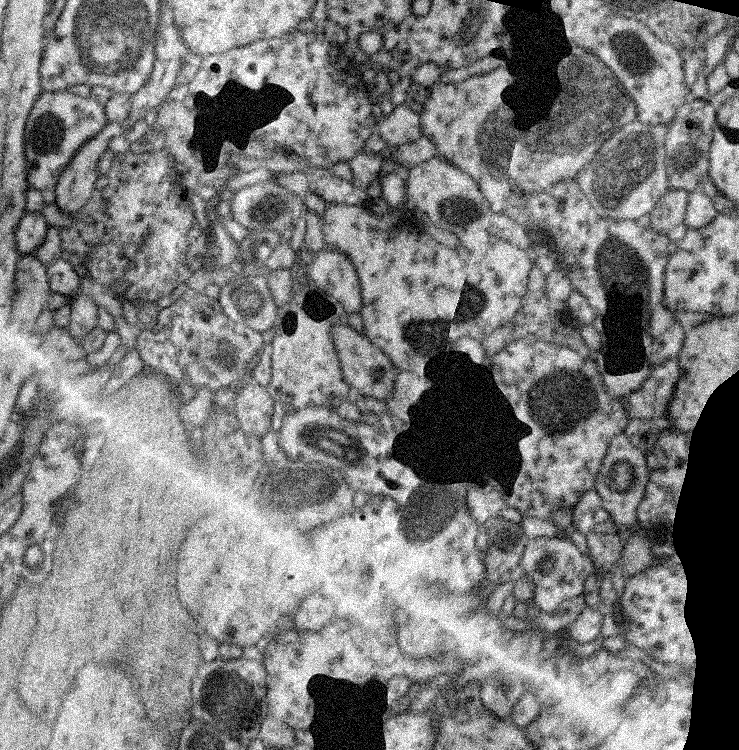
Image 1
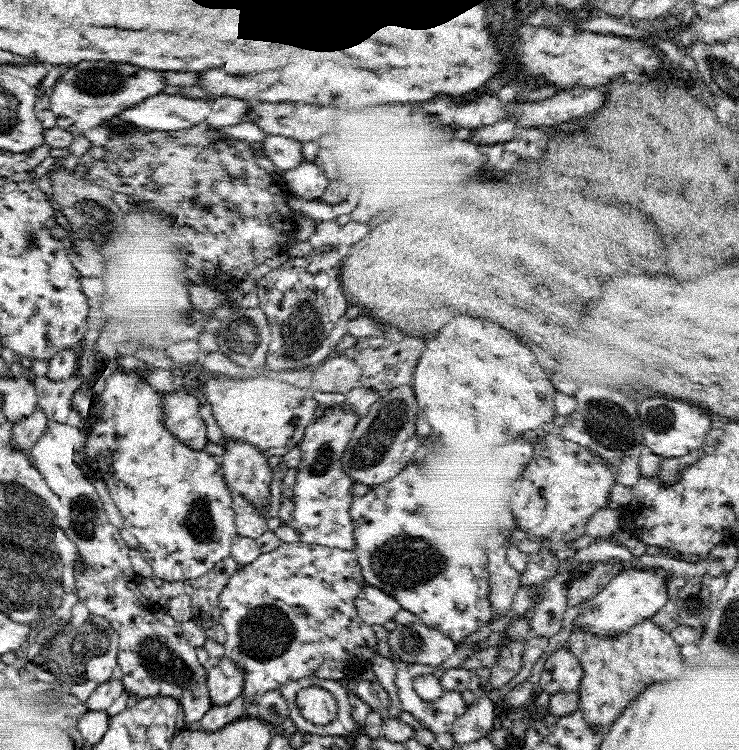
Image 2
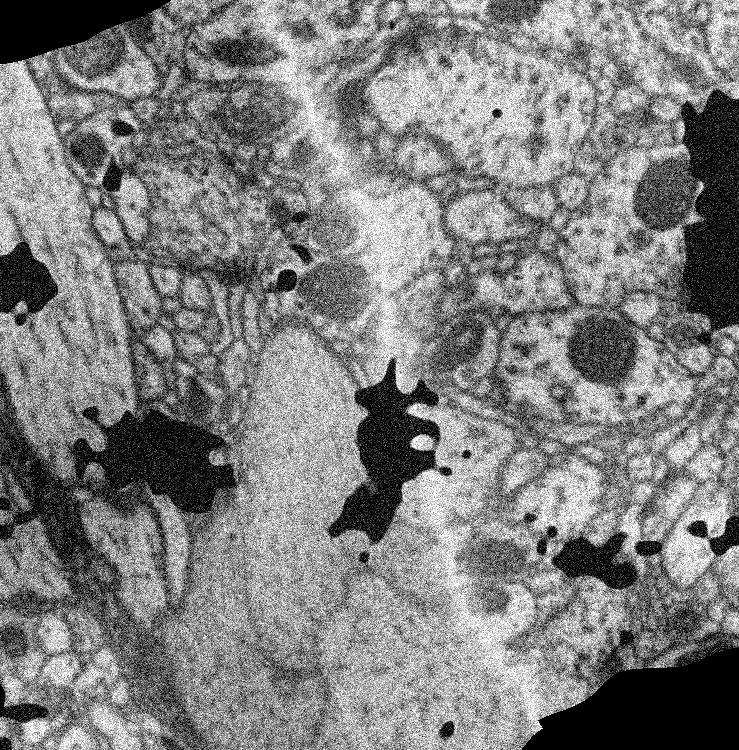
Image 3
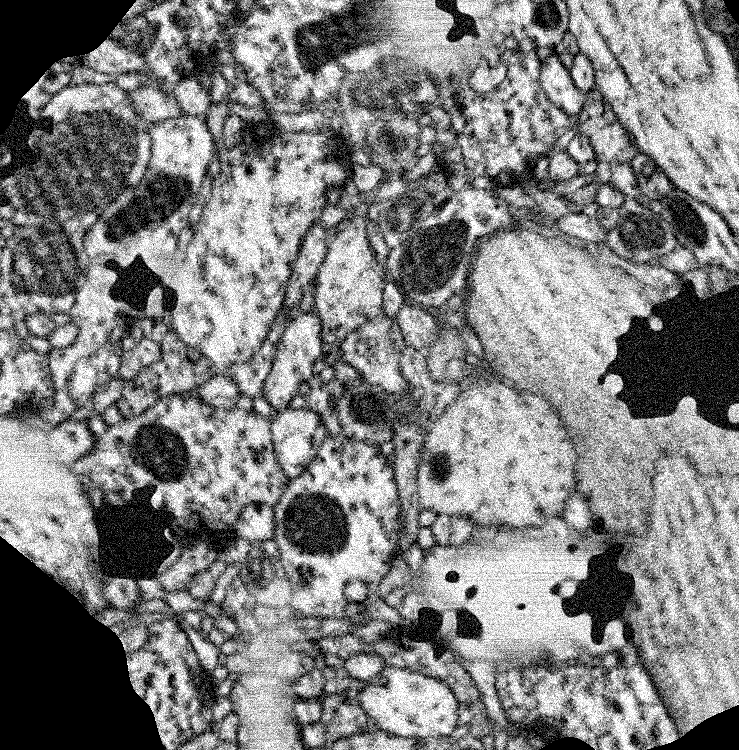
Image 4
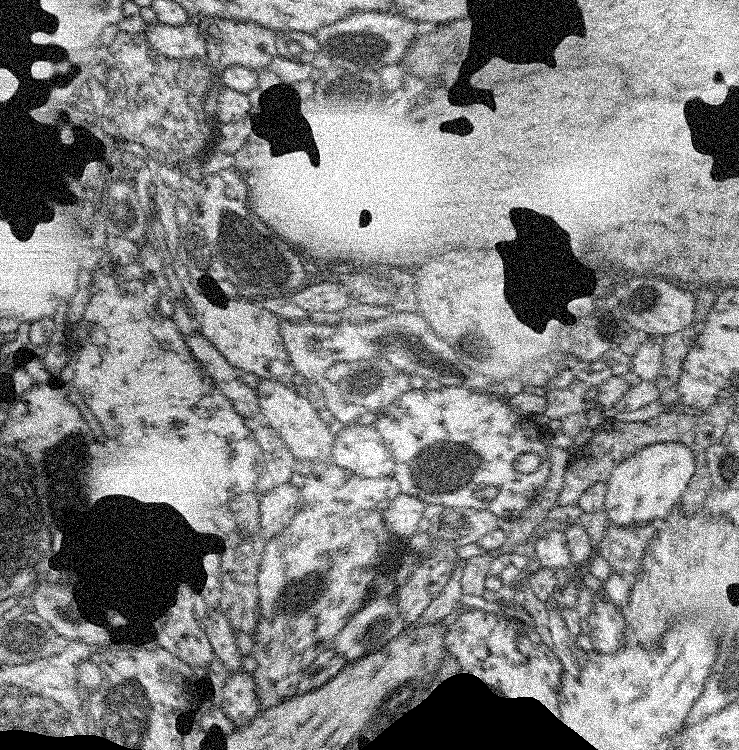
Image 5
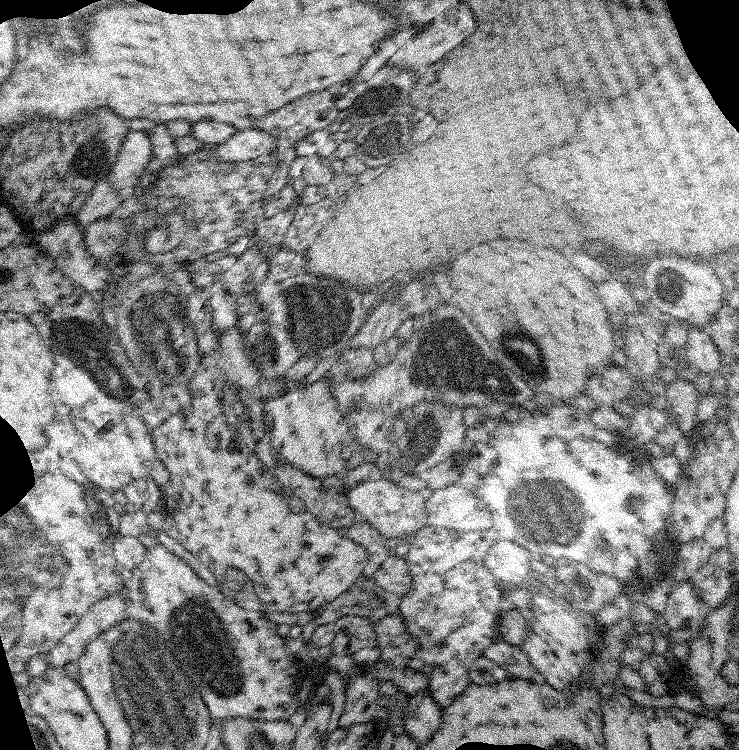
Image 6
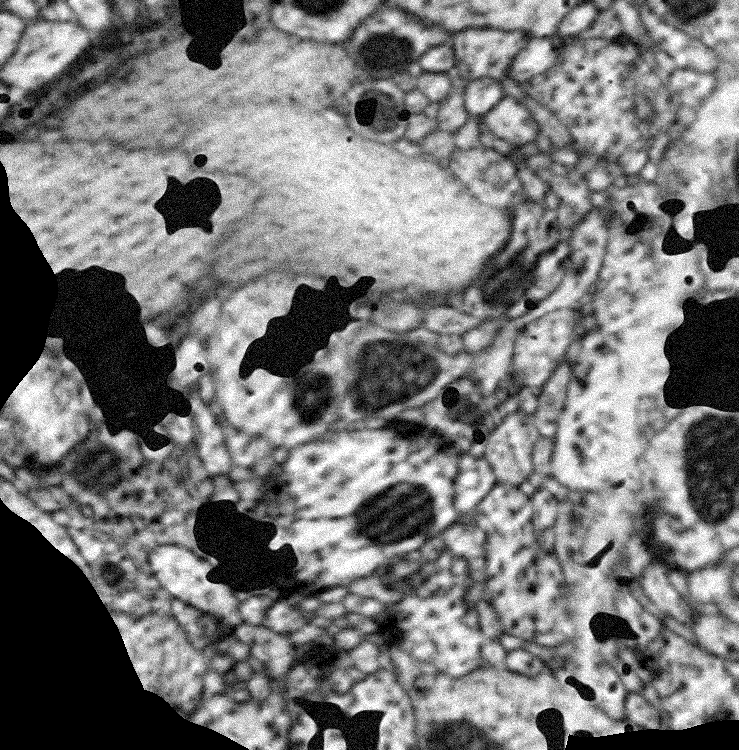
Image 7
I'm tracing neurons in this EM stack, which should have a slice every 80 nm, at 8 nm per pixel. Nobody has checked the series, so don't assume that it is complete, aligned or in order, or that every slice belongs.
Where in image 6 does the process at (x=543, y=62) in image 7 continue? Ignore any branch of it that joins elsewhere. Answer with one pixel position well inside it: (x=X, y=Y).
(x=247, y=145)

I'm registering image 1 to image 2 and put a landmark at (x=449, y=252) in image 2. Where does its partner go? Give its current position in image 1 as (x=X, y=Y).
(x=135, y=502)

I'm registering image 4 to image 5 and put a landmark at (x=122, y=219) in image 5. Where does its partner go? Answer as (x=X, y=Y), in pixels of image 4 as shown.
(x=390, y=137)

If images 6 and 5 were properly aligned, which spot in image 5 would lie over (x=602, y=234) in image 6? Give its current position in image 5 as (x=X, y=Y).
(x=592, y=252)

